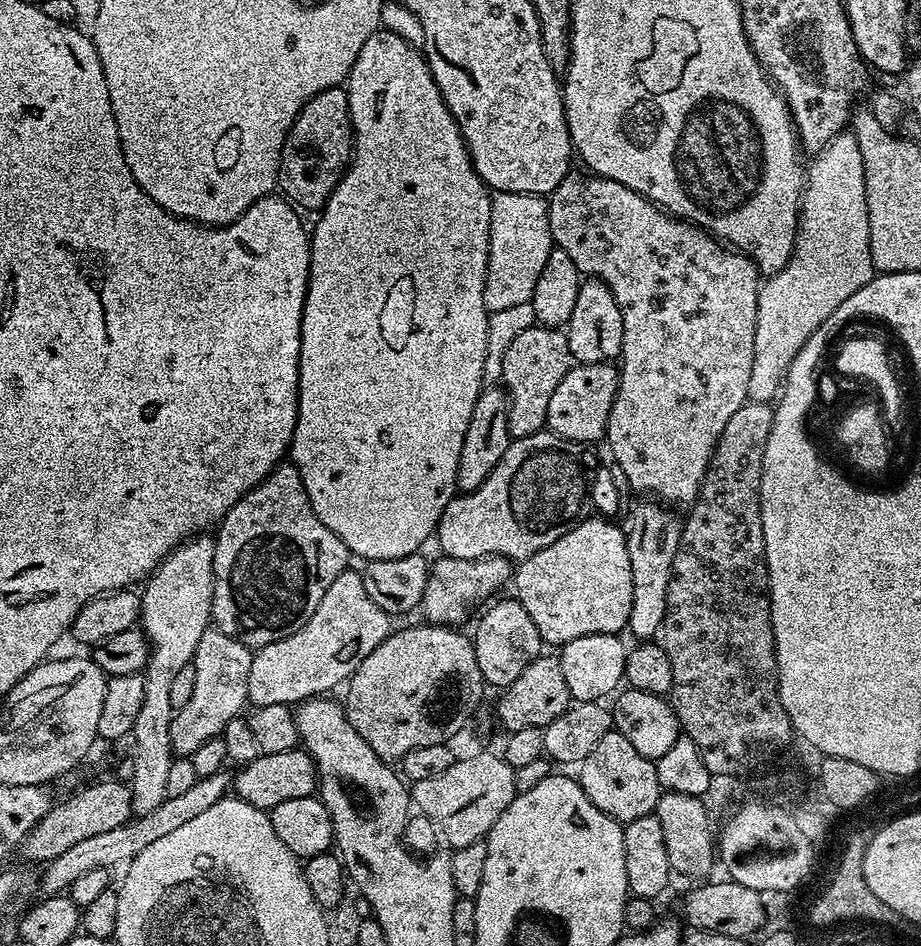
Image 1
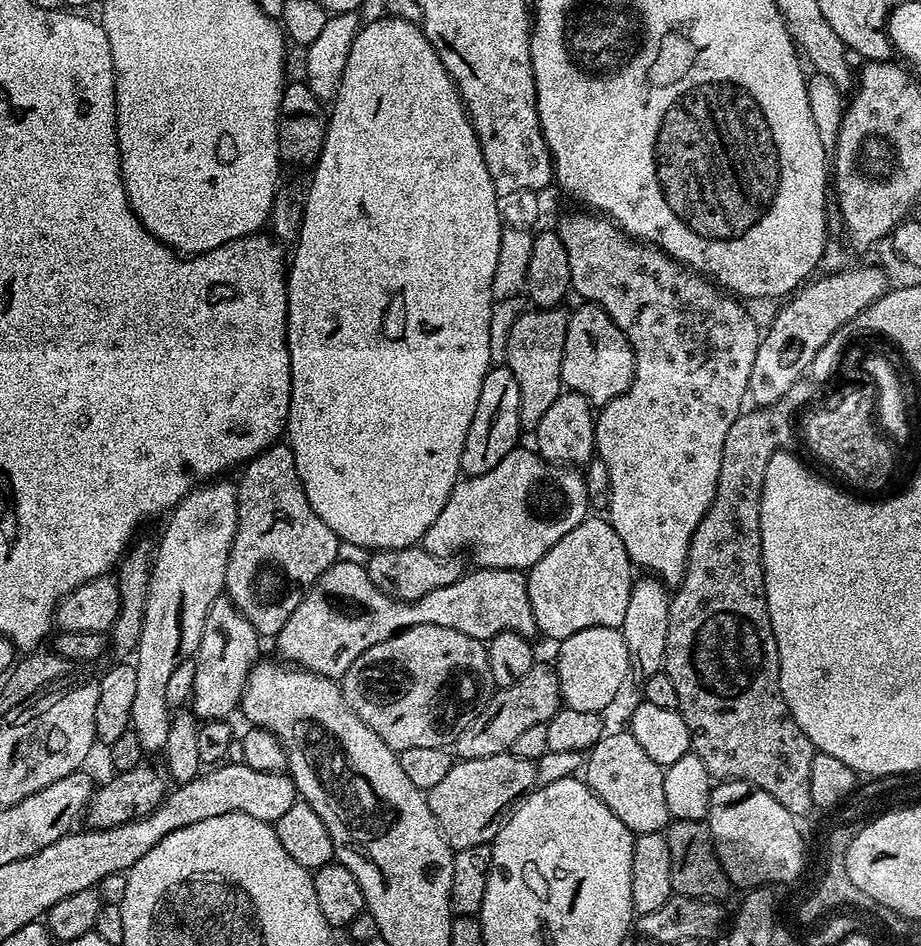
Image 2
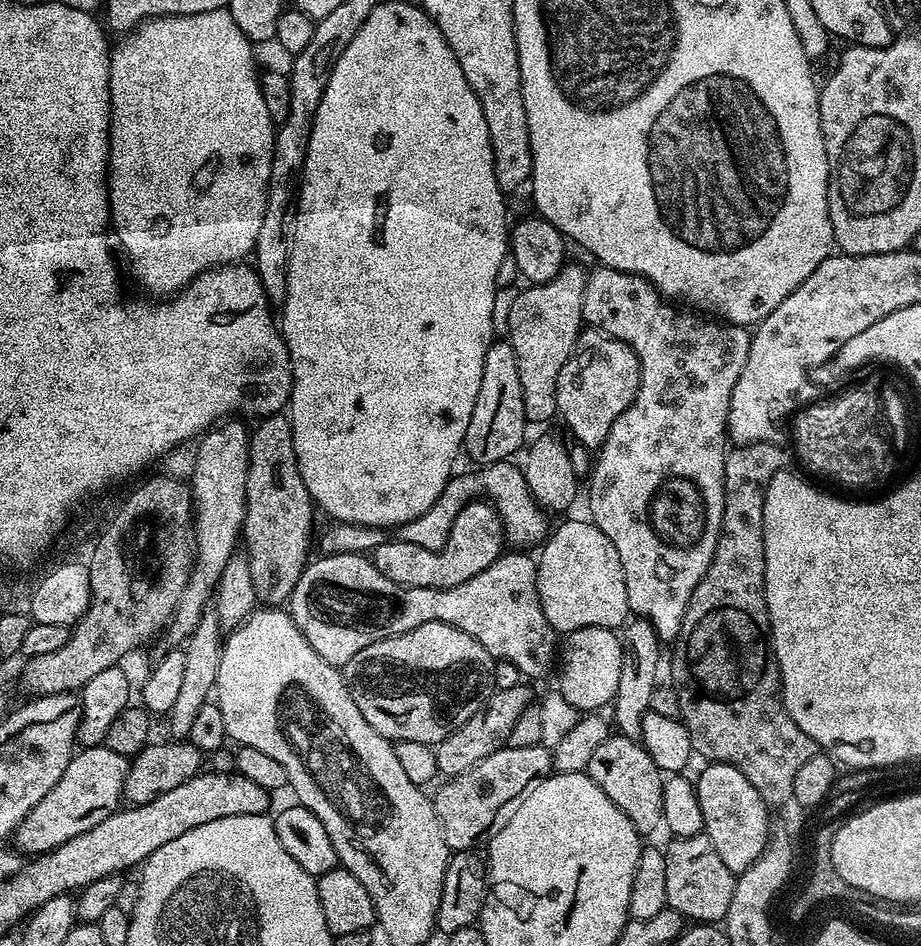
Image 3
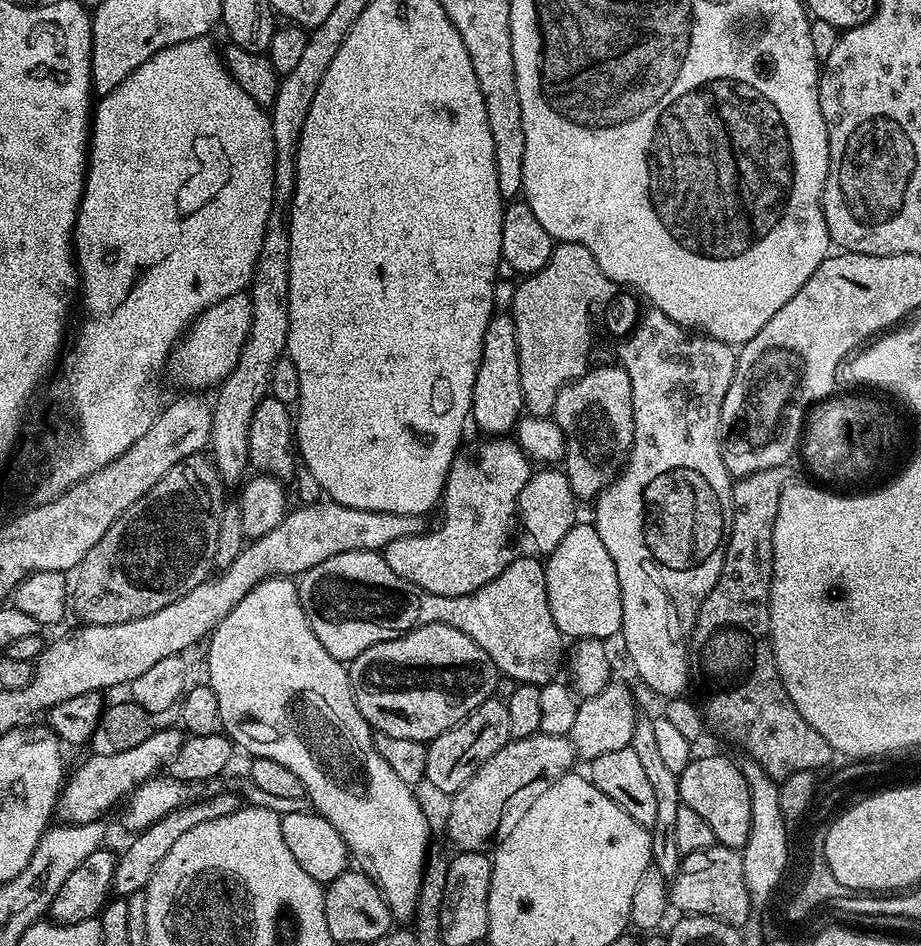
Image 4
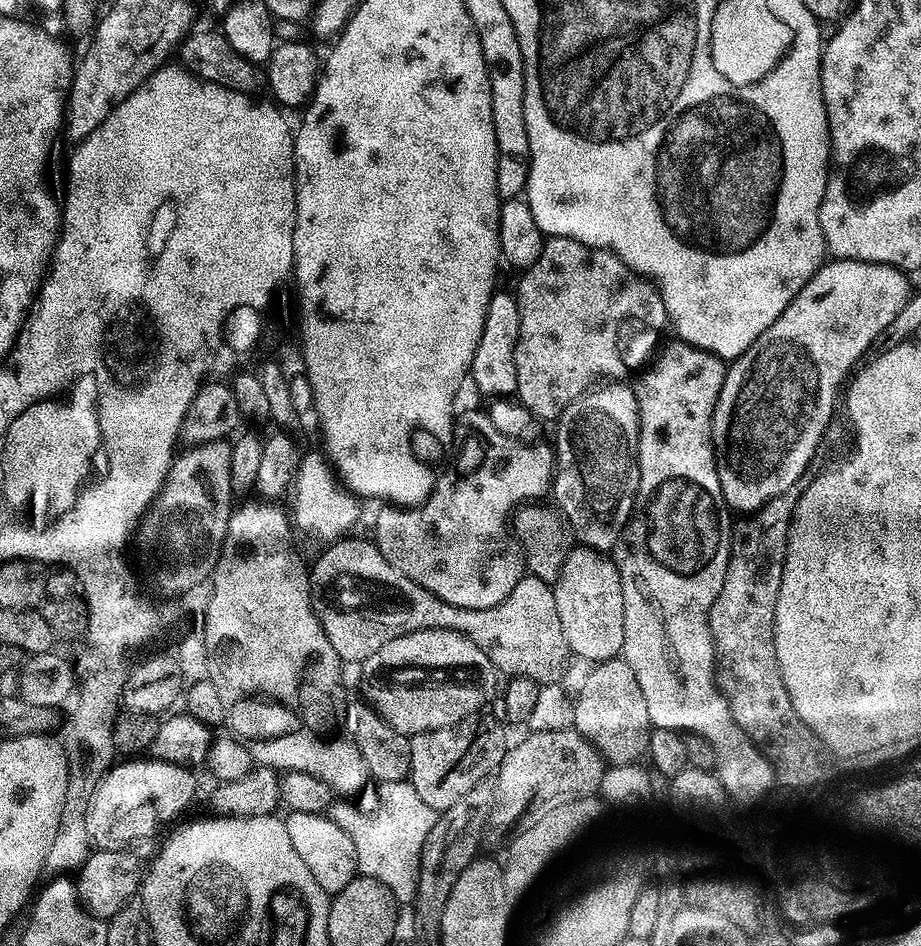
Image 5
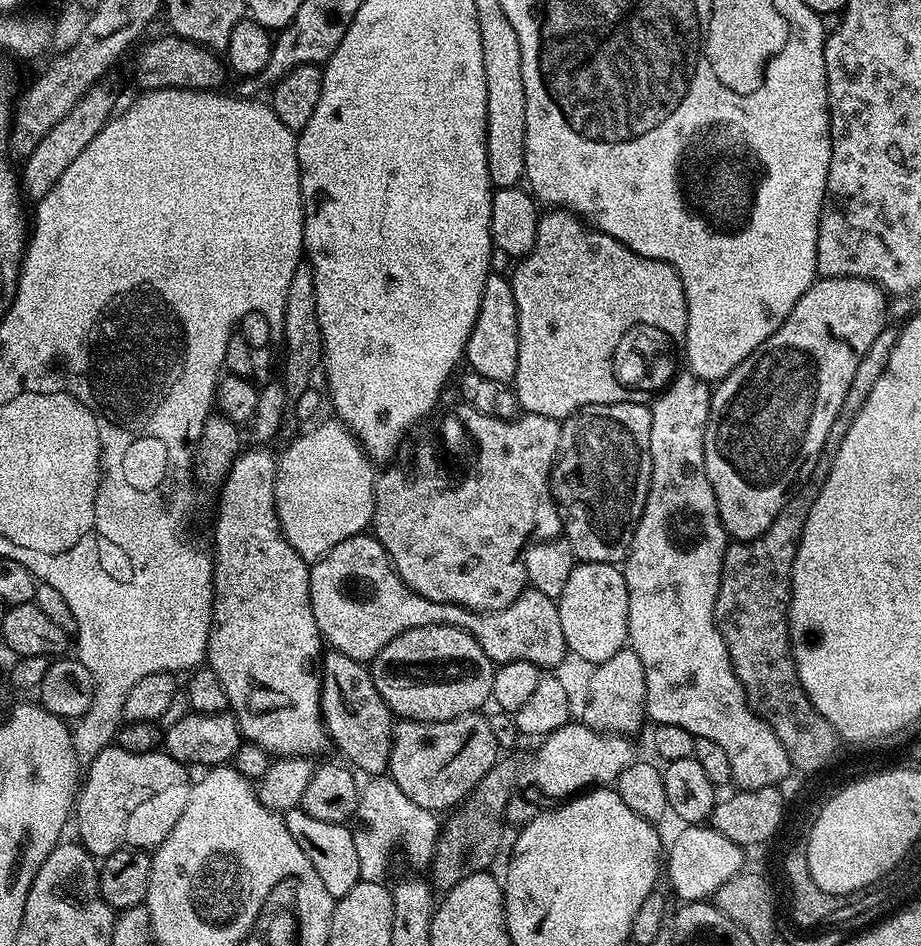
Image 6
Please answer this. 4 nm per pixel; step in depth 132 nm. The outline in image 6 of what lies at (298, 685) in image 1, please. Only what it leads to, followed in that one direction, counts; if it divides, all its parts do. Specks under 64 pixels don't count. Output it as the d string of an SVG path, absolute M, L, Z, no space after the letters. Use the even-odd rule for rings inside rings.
M372 534L338 542L334 550L311 565L308 585L314 622L318 622L323 643L333 652L346 654L346 658L370 662L398 634L439 624L469 632L496 666L521 660L537 664L542 670L556 670L569 655L558 603L546 594L529 587L506 610L497 612L473 612L460 604L427 600L402 582L392 559Z

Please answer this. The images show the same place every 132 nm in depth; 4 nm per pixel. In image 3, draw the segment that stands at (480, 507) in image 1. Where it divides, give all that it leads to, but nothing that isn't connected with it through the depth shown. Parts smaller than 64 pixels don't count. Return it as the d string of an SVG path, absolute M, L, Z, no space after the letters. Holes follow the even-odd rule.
M512 462L486 464L472 471L476 472L464 472L461 476L460 473L453 475L448 485L442 490L442 494L438 494L438 502L434 502L434 506L430 506L426 514L400 525L399 539L410 542L414 546L422 546L422 550L440 552L446 546L450 530L462 509L481 498L490 502L495 508L504 526L504 539L509 545L524 546L520 544L536 543L539 545L549 535L550 524L548 528L547 520L549 517L545 509L541 508L530 494L523 471L517 465L515 468Z

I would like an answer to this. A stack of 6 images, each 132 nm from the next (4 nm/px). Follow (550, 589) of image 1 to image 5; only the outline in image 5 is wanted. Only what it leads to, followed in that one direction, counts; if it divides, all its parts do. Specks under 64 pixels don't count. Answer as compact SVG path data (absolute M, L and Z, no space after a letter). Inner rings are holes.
M587 546L569 547L568 557L562 562L552 593L569 653L576 655L577 652L582 659L592 660L588 662L611 660L621 655L624 647L624 603L615 559Z

